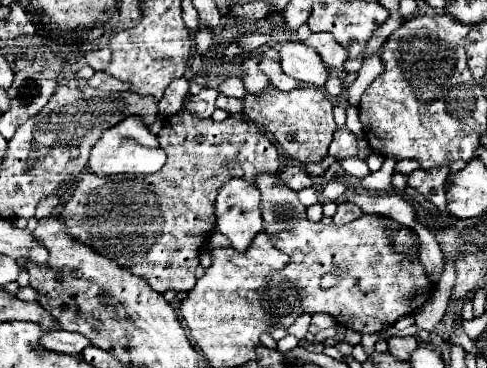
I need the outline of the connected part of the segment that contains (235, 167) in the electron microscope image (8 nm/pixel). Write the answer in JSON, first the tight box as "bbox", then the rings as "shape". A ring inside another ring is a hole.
{"bbox":[59,107,281,293],"shape":[[[185,107],[179,113],[167,117],[163,123],[165,125],[157,133],[157,137],[159,145],[167,153],[167,163],[161,167],[161,171],[153,175],[115,177],[99,177],[93,173],[85,173],[85,177],[81,177],[75,185],[73,195],[59,209],[59,221],[77,243],[91,247],[95,253],[115,261],[129,273],[143,277],[149,283],[149,287],[157,293],[163,293],[167,289],[193,289],[197,281],[195,269],[199,265],[201,249],[215,229],[213,203],[215,195],[221,189],[221,183],[227,183],[233,178],[243,178],[254,183],[258,174],[275,173],[281,167],[277,147],[255,123],[247,123],[235,117],[227,117],[225,121],[199,119]],[[223,161],[231,161],[233,165],[225,167]]]}

